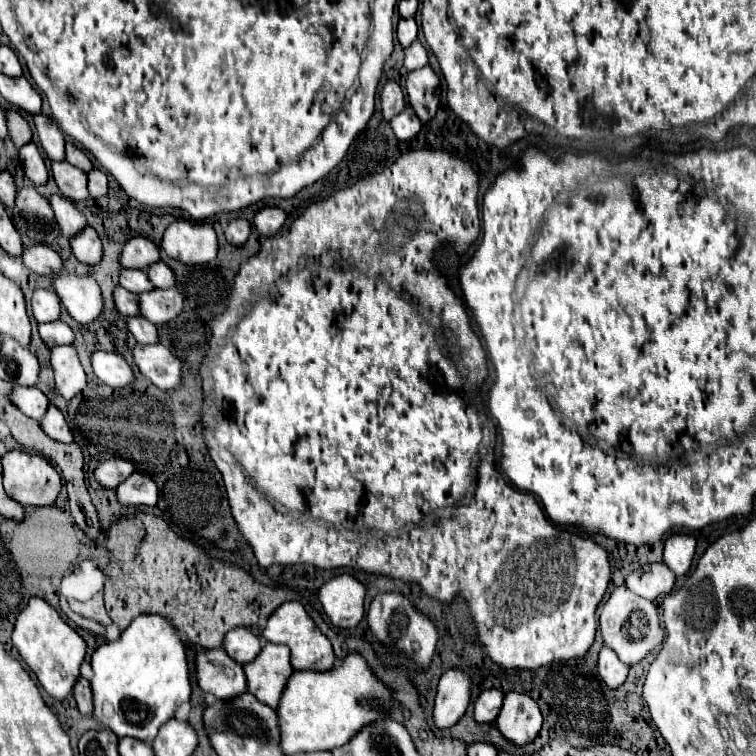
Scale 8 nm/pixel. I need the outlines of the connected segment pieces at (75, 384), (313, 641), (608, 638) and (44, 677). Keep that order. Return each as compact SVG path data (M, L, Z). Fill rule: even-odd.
M73 344L55 346L51 350L51 366L55 370L55 386L65 400L71 400L87 386L85 370Z
M285 602L281 604L271 618L267 620L267 626L263 630L265 640L275 642L275 644L285 644L291 648L291 660L293 660L293 668L295 670L329 670L335 664L335 654L333 654L333 646L327 640L327 636L321 634L321 630L315 626L313 618L307 614L307 610L303 608L301 602Z
M619 586L611 592L609 600L601 608L599 628L603 634L605 646L613 648L617 652L619 660L629 666L641 662L653 648L663 644L663 640L665 640L665 630L661 626L655 604L651 600L645 600L645 598L633 594L627 586Z
M33 596L21 614L15 620L13 628L13 646L27 662L27 666L35 672L41 686L57 700L67 698L73 692L73 686L79 678L79 666L85 660L87 644L45 600Z

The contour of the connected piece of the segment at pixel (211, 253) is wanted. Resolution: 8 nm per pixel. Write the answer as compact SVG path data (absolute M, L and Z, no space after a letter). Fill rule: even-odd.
M189 220L173 222L161 240L163 252L183 264L207 264L217 258L217 234L211 224Z

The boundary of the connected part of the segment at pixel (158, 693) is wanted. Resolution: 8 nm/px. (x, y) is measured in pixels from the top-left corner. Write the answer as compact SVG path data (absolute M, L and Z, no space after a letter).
M141 614L137 616L127 630L119 636L115 642L107 642L99 646L91 656L93 666L93 704L95 704L95 716L103 722L103 726L111 728L119 738L131 736L145 742L151 742L159 728L175 716L179 706L183 702L189 702L191 698L191 678L189 678L189 662L187 662L187 650L185 644L179 638L177 628L159 614Z

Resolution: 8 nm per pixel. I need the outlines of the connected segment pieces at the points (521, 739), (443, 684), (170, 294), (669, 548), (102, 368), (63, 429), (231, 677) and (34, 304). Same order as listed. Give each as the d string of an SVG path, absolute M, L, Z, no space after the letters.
M521 692L505 694L503 708L495 720L501 734L517 746L531 742L541 730L541 710L537 702Z
M453 666L443 672L439 686L437 686L437 698L433 708L433 718L439 728L453 726L467 710L471 702L471 676L467 670Z
M177 288L151 290L139 296L141 316L153 324L167 324L175 320L183 310L183 294Z
M673 534L665 540L663 562L677 574L685 576L693 564L695 556L695 538L691 534Z
M93 352L91 354L93 370L111 388L127 388L135 384L135 374L133 368L125 362L121 354L115 352Z
M49 406L45 418L41 420L43 424L43 430L47 432L47 436L51 436L53 440L59 440L59 442L73 442L73 430L69 428L67 424L67 418L65 414L57 408L57 406Z
M223 648L199 650L195 664L197 664L197 682L201 690L211 692L215 698L227 700L247 692L243 666L231 656L227 656Z
M35 290L31 300L31 312L37 322L53 322L61 314L61 300L53 290Z

